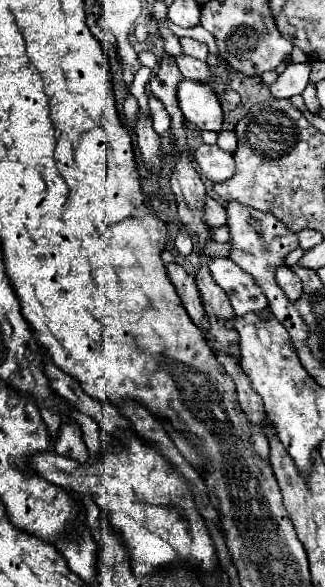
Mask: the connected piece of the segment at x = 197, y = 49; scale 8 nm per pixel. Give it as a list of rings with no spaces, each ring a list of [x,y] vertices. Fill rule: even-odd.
[[[183,37],[183,39],[181,39],[181,47],[183,47],[183,53],[185,53],[185,55],[195,57],[195,59],[201,59],[201,61],[207,61],[209,51],[207,51],[207,45],[205,45],[205,43],[201,43],[201,41],[197,41],[197,39],[187,39],[187,37]]]

